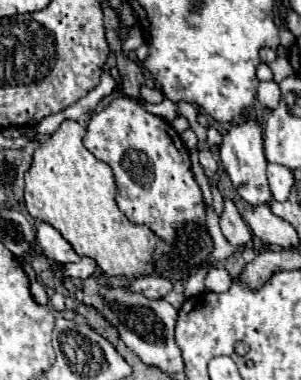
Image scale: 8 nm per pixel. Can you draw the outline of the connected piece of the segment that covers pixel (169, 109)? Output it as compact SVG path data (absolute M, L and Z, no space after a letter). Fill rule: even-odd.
M165 98L161 104L155 104L155 106L153 106L153 104L145 104L145 108L147 108L151 114L155 114L155 116L167 120L167 122L173 122L175 118L181 116L179 110L177 110L177 104L175 104L173 100L169 100L169 98Z

